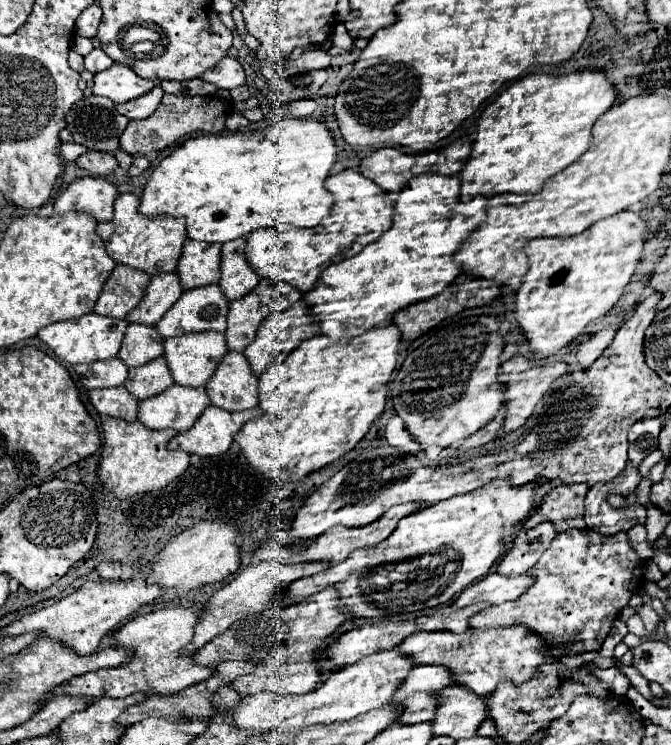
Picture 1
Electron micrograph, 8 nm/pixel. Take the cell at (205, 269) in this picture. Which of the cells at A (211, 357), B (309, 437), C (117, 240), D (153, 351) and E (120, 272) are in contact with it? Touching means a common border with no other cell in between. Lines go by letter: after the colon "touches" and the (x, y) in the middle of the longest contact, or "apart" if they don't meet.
A: apart
B: apart
C: touches (180, 255)
D: apart
E: apart

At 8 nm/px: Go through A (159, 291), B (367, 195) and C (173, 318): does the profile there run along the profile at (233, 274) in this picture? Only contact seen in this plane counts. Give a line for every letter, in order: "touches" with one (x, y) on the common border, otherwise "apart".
A: apart
B: touches (247, 260)
C: touches (223, 293)

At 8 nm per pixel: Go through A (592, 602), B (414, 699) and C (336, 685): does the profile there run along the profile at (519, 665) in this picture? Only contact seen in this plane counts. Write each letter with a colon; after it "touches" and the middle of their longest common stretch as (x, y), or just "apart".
A: touches (522, 626)
B: touches (441, 665)
C: touches (406, 656)

